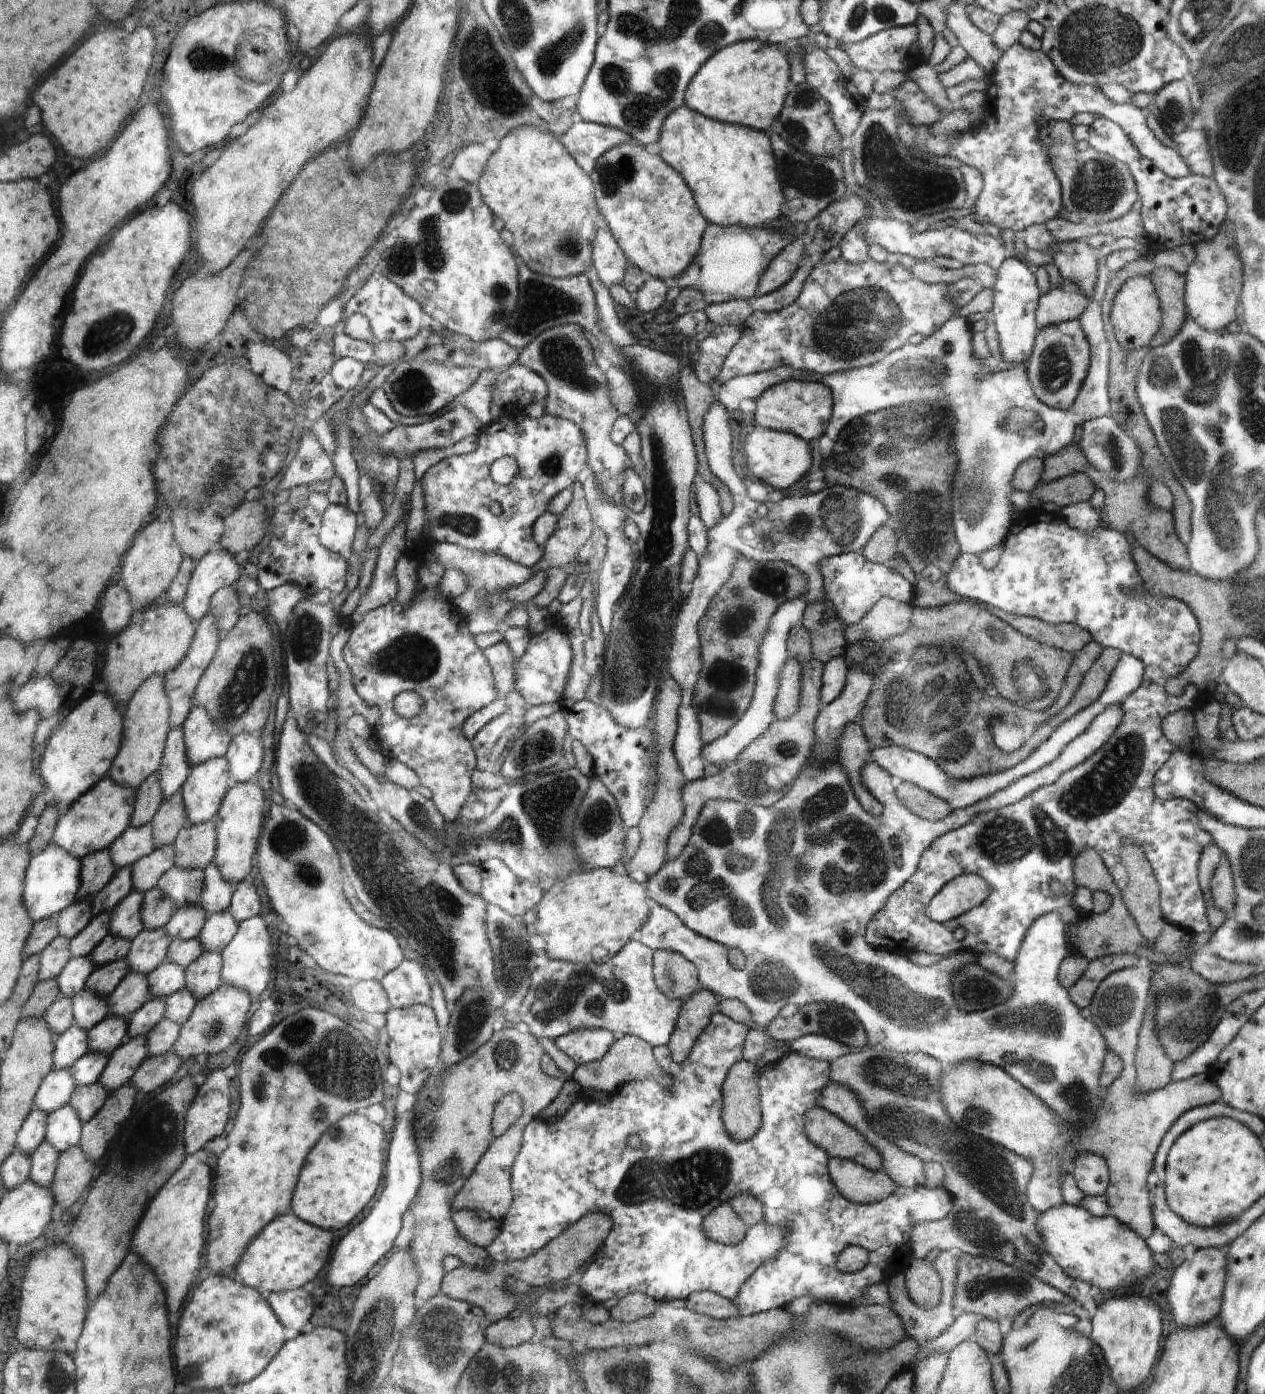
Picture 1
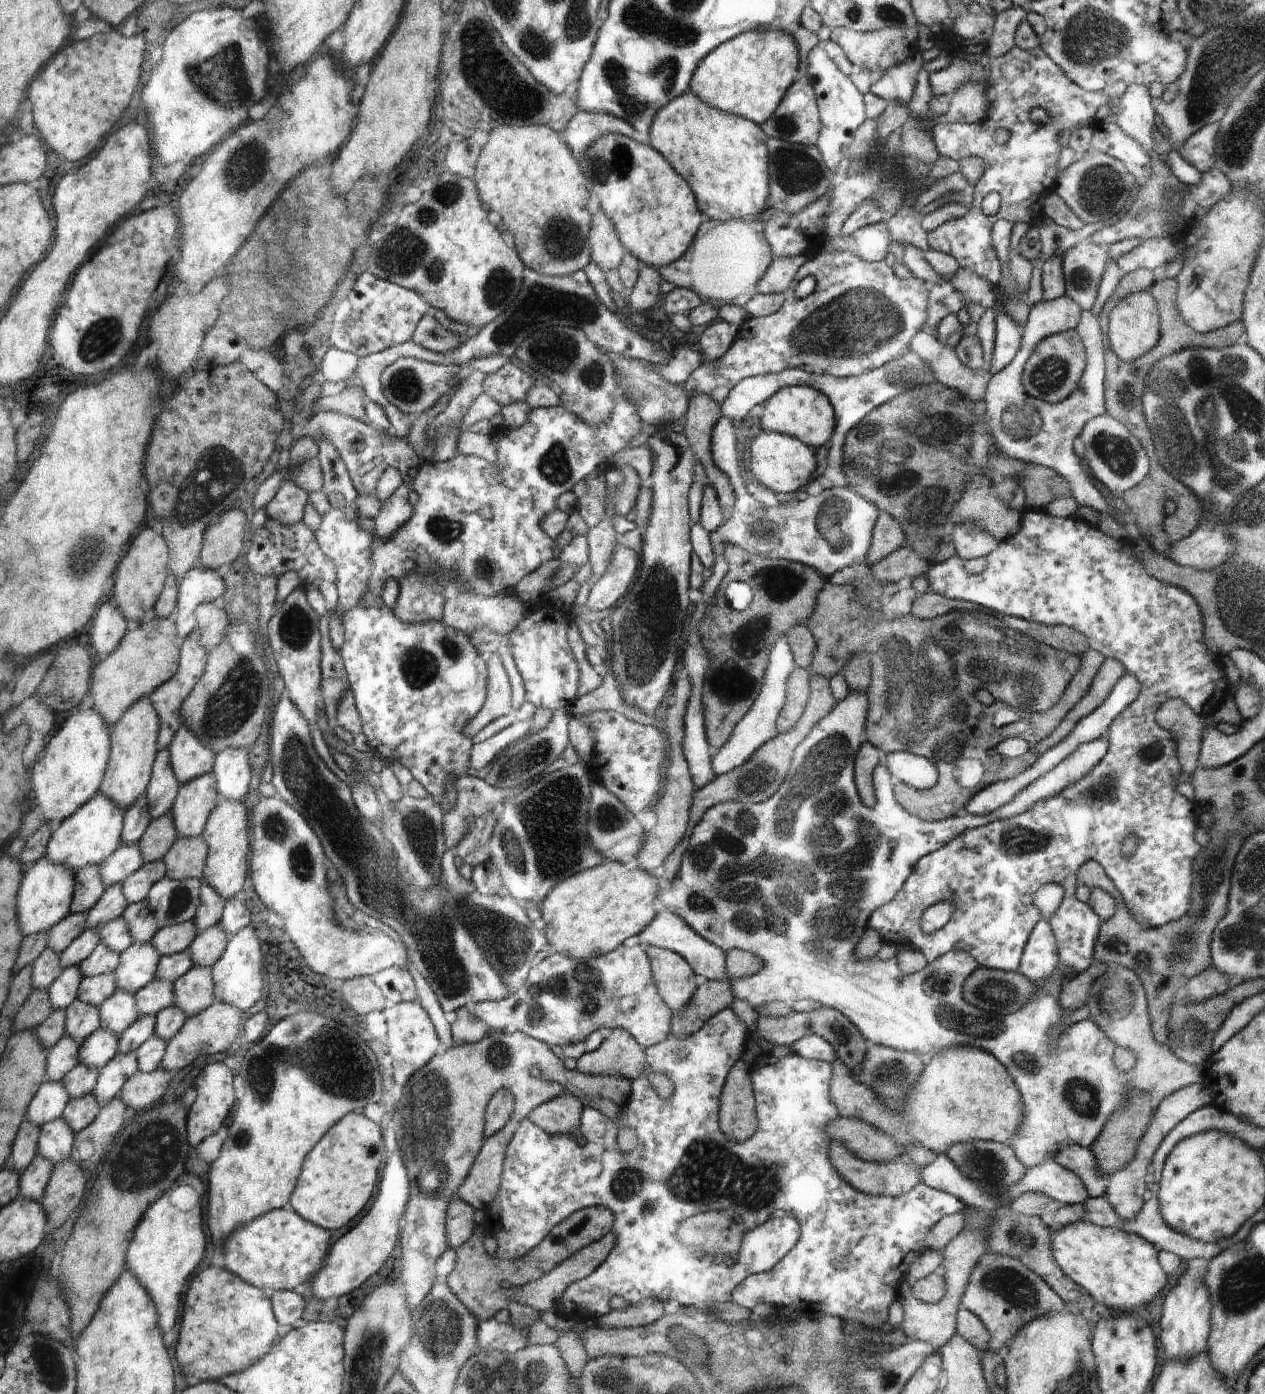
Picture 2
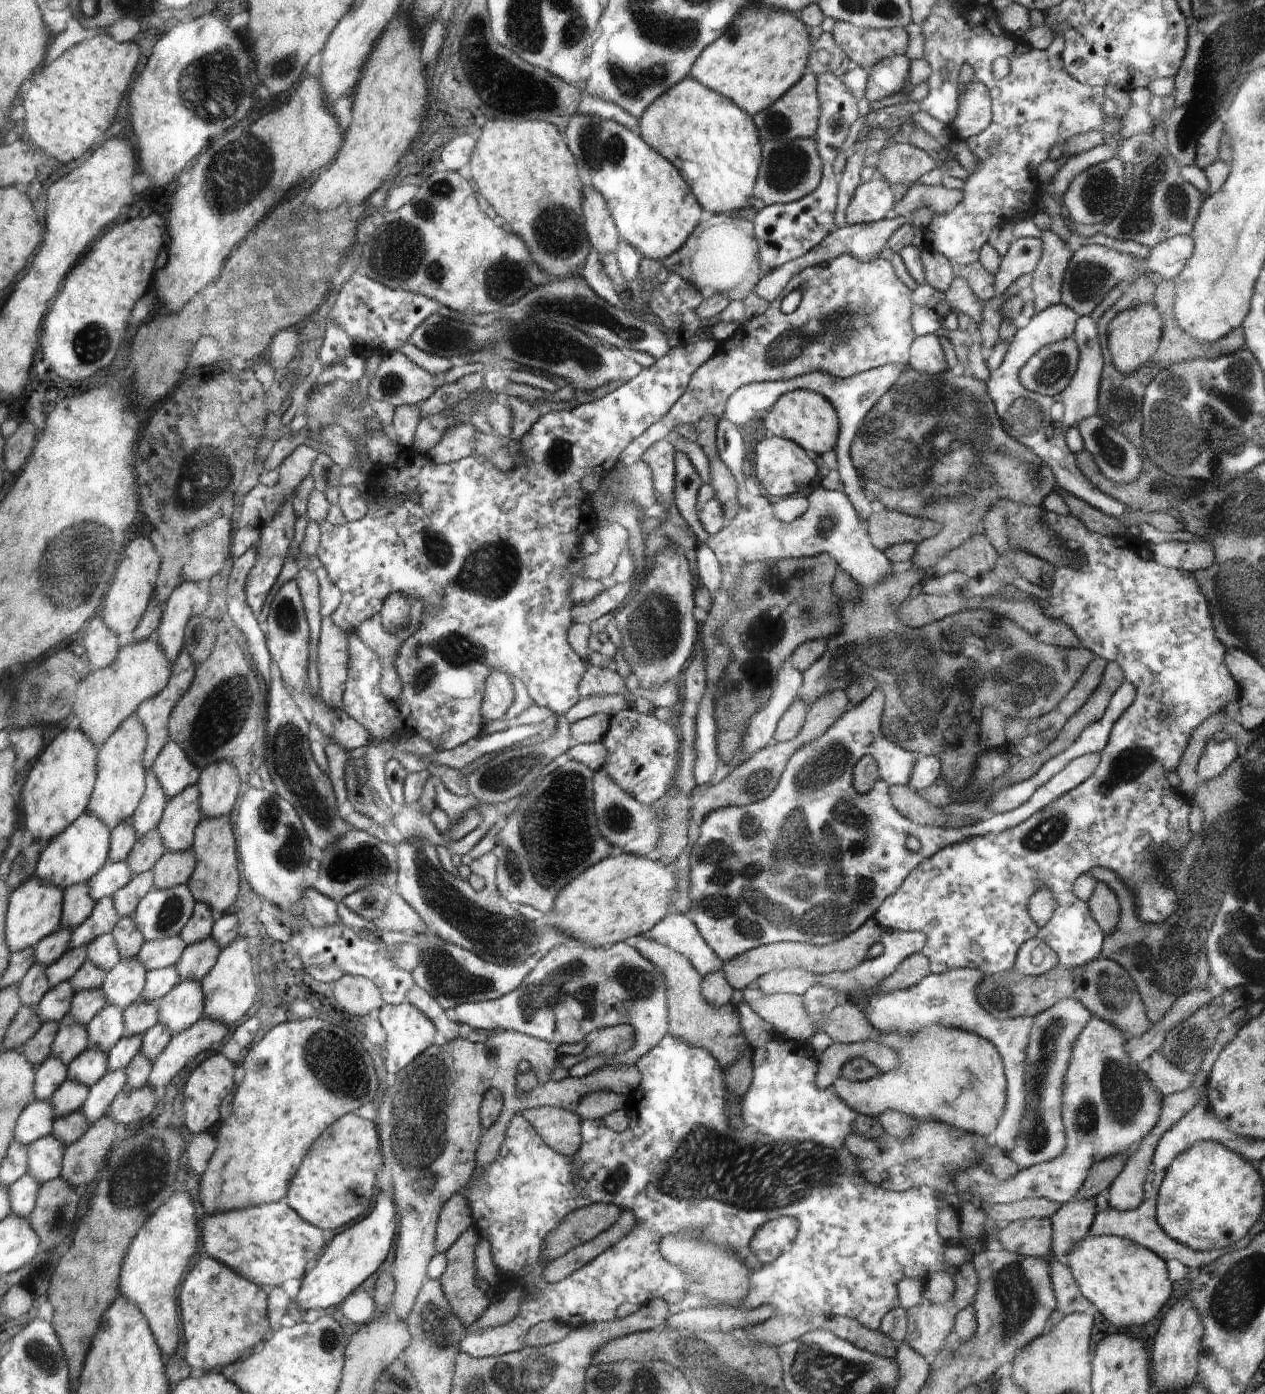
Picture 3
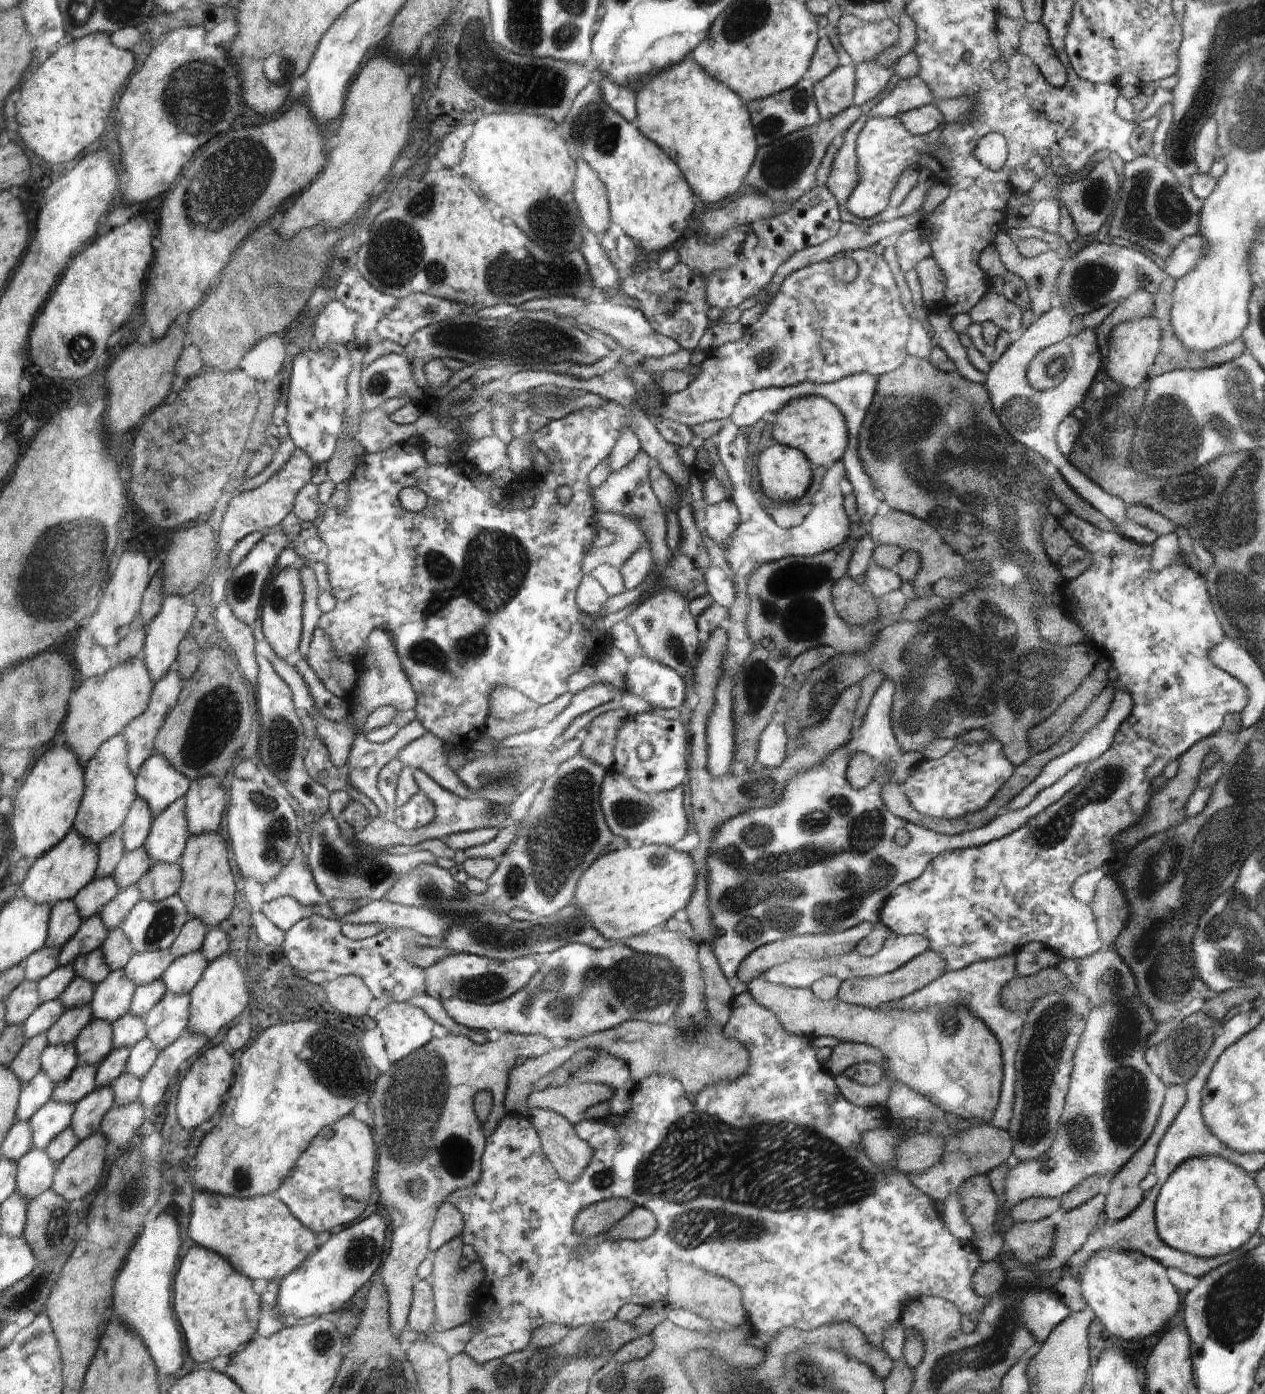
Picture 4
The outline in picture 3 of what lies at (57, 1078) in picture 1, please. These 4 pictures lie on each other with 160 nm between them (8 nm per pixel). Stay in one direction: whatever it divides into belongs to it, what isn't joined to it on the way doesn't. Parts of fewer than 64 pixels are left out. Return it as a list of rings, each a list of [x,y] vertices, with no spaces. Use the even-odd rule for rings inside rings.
[[[36,1099],[24,1113],[21,1114],[17,1126],[17,1138],[24,1144],[33,1142],[48,1136],[55,1129],[57,1110],[52,1099]]]

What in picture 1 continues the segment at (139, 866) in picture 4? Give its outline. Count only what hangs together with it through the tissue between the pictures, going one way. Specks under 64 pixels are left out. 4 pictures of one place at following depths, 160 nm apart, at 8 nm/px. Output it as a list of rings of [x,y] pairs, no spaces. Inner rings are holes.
[[[181,787],[164,799],[150,822],[155,848],[174,843],[180,829],[188,823],[182,792]]]

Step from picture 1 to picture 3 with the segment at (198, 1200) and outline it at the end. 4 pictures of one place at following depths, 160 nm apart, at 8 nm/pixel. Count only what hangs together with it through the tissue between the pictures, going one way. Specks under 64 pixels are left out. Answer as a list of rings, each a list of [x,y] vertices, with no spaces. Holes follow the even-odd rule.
[[[176,1192],[174,1198],[170,1197],[170,1202],[166,1202],[166,1206],[162,1206],[162,1210],[158,1210],[158,1214],[150,1218],[150,1222],[146,1222],[146,1230],[142,1226],[142,1232],[138,1232],[133,1240],[134,1250],[130,1250],[130,1258],[126,1258],[126,1266],[122,1266],[122,1294],[126,1294],[132,1302],[136,1302],[136,1306],[146,1314],[146,1318],[150,1318],[150,1330],[154,1330],[154,1338],[158,1338],[158,1346],[162,1346],[162,1352],[172,1354],[178,1346],[178,1334],[180,1334],[178,1286],[188,1270],[192,1256],[198,1252],[196,1246],[200,1244],[196,1212],[190,1196],[184,1192]]]

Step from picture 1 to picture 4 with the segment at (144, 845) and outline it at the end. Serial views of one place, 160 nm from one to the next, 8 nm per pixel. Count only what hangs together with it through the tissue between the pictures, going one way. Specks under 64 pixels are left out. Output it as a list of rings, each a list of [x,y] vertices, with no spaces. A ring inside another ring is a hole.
[[[110,877],[94,878],[75,898],[83,920],[100,915],[103,908],[119,893],[115,880]]]

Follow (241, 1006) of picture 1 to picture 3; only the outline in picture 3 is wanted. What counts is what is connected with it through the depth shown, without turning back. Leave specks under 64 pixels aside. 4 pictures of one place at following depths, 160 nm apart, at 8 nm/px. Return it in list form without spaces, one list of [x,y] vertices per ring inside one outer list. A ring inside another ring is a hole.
[[[206,1016],[198,1019],[192,1026],[174,1034],[166,1048],[151,1062],[152,1066],[147,1084],[154,1090],[162,1092],[163,1086],[168,1085],[172,1078],[188,1064],[188,1058],[194,1058],[202,1052],[210,1051],[212,1044],[222,1044],[226,1034],[228,1034],[228,1030],[226,1030],[226,1025],[223,1022],[215,1021]]]

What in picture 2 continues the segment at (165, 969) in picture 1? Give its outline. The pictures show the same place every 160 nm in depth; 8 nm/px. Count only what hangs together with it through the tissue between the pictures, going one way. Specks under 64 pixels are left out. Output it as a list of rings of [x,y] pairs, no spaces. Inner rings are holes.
[[[155,976],[146,986],[137,990],[135,998],[141,1009],[140,1014],[153,1014],[155,1016],[163,1008],[174,1004],[174,987],[174,982]]]

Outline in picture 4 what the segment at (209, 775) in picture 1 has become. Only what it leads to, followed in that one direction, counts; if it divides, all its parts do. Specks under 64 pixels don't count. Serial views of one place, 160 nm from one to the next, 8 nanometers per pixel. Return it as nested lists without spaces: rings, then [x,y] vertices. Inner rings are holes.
[[[185,797],[177,798],[153,820],[144,844],[153,862],[180,862],[190,835],[185,804]]]

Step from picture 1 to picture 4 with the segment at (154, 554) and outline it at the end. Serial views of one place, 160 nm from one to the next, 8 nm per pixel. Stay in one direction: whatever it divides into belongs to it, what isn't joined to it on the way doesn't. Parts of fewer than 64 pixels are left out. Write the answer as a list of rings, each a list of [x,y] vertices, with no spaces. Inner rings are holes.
[[[130,550],[130,552],[124,552],[120,556],[120,562],[114,570],[114,576],[110,580],[110,584],[106,586],[100,602],[102,606],[98,606],[98,614],[94,614],[94,618],[88,620],[88,628],[91,630],[91,635],[96,641],[96,644],[103,646],[108,655],[114,655],[118,651],[114,648],[119,646],[118,642],[118,630],[122,626],[127,626],[134,620],[136,612],[140,610],[140,600],[142,600],[142,594],[150,582],[150,576],[148,576],[148,568],[150,568],[150,562],[148,558],[144,556],[144,552],[138,552],[138,550]]]

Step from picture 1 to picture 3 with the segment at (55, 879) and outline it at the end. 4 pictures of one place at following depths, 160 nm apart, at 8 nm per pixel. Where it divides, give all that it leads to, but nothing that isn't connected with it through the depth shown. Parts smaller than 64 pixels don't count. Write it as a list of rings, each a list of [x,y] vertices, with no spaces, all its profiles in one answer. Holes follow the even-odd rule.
[[[36,876],[30,882],[15,889],[7,920],[7,938],[13,952],[38,946],[40,941],[57,933],[62,928],[64,913],[65,890],[45,881],[42,877]]]

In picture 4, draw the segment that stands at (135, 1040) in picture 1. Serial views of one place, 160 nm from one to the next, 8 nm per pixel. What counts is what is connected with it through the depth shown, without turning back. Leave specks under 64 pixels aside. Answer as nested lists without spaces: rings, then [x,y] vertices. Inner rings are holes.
[[[96,1087],[77,1103],[73,1126],[81,1140],[87,1139],[101,1129],[104,1115],[115,1105],[113,1090],[110,1087]]]

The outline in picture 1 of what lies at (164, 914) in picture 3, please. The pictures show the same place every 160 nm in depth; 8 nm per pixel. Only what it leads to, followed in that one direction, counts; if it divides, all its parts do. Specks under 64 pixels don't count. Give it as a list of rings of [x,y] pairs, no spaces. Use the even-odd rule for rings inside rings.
[[[173,865],[157,882],[157,886],[171,901],[175,908],[193,905],[201,900],[204,892],[205,873],[199,868],[184,868]]]

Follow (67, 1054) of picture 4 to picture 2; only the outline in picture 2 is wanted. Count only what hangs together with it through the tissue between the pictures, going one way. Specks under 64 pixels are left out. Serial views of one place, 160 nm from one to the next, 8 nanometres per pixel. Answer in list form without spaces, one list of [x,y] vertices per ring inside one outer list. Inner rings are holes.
[[[76,999],[69,1006],[68,1035],[72,1035],[80,1042],[95,1030],[101,1028],[99,1008],[84,1002],[82,999]]]

